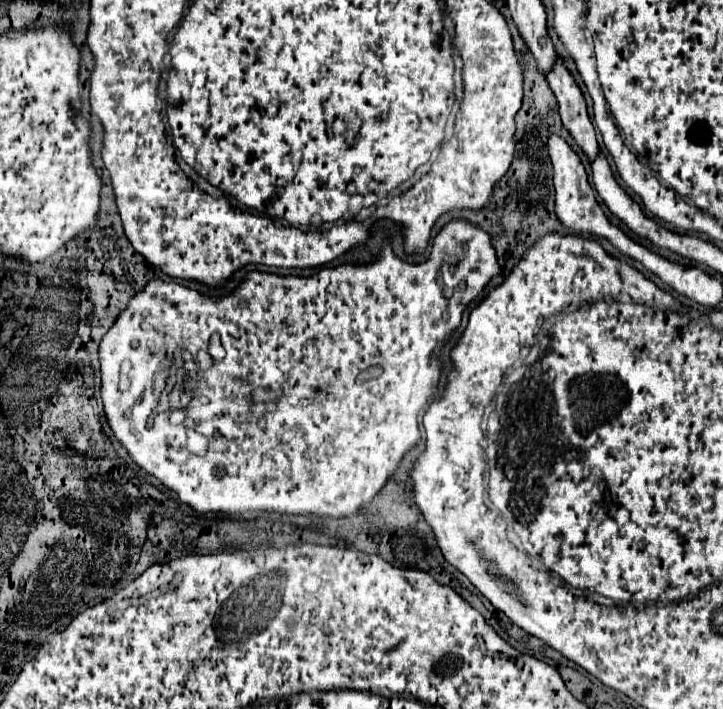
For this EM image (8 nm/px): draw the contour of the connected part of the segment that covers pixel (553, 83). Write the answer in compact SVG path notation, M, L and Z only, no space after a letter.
M564 60L554 62L552 70L546 74L546 80L558 98L560 118L562 118L564 128L568 128L568 132L574 136L578 146L592 160L600 152L598 142L596 142L596 132L594 132L594 126L588 118L584 96L578 88L574 76L564 66Z

